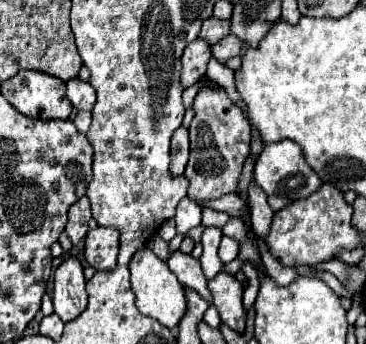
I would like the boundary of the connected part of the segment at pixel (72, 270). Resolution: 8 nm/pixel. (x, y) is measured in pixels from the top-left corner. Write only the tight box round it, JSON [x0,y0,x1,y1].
[54,257,88,321]

